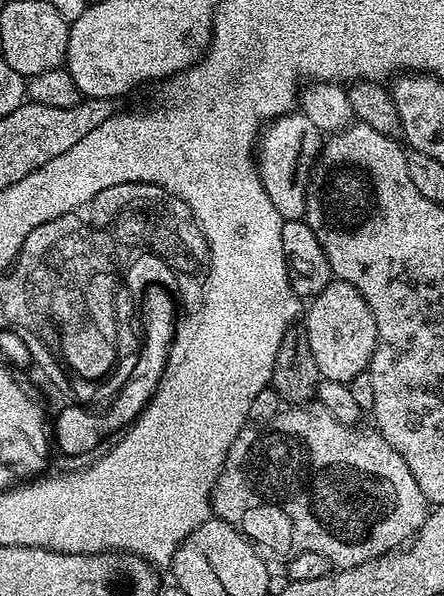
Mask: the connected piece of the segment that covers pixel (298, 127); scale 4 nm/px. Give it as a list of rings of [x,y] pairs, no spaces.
[[[301,114],[280,116],[269,121],[260,133],[256,145],[256,163],[272,206],[282,215],[283,221],[301,220],[306,215],[306,185],[310,183],[312,165],[324,143],[323,133]]]

